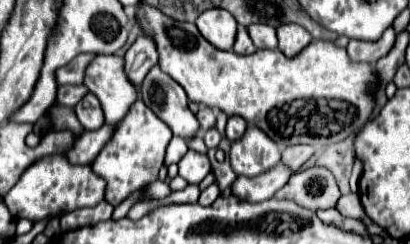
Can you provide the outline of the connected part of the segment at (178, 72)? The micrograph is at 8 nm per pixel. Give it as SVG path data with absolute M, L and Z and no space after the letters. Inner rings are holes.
M140 17L142 29L156 39L160 69L168 73L174 81L178 81L188 99L198 105L206 105L210 109L220 109L228 117L238 115L248 121L250 127L262 129L272 141L278 145L330 145L332 141L342 141L354 135L364 121L370 119L374 97L368 93L366 83L374 81L372 65L356 65L348 61L346 49L336 47L328 41L312 41L296 59L288 59L282 51L264 49L252 55L238 55L234 51L220 51L212 43L208 43L194 23L176 23L170 17Z

